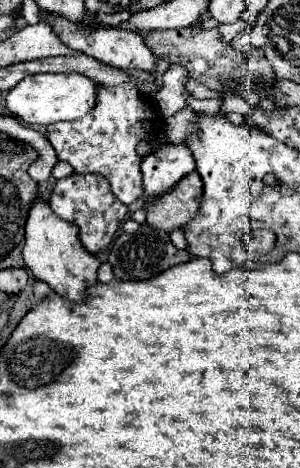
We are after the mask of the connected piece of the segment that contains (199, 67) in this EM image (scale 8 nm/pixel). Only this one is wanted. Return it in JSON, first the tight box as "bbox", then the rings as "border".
{"bbox":[144,24,276,96],"border":[[[192,24],[188,28],[176,28],[176,30],[156,30],[148,32],[144,38],[146,46],[152,50],[156,58],[166,58],[172,64],[180,64],[188,70],[190,78],[198,80],[200,84],[208,86],[210,90],[216,90],[222,96],[244,96],[246,90],[252,90],[256,94],[264,94],[266,86],[272,86],[276,82],[276,74],[272,72],[272,66],[266,62],[262,50],[252,50],[246,58],[230,44],[224,44],[218,30],[198,30],[198,24]]]}

